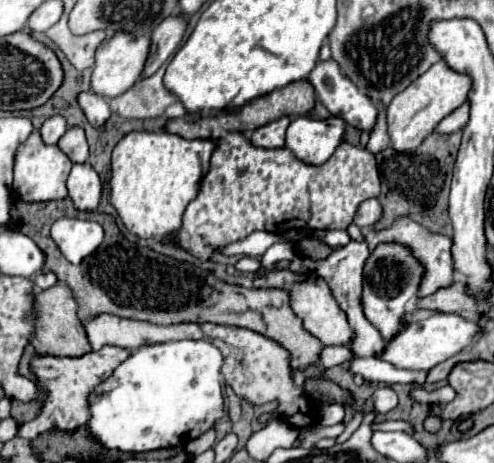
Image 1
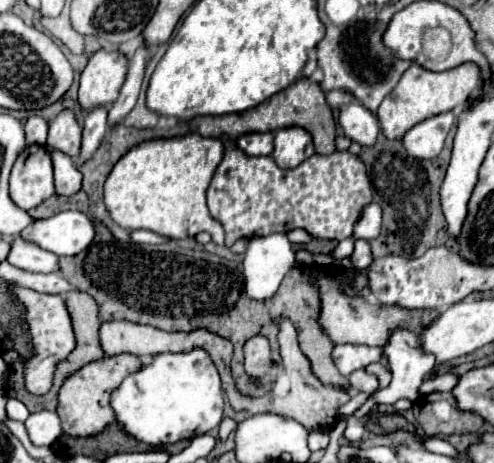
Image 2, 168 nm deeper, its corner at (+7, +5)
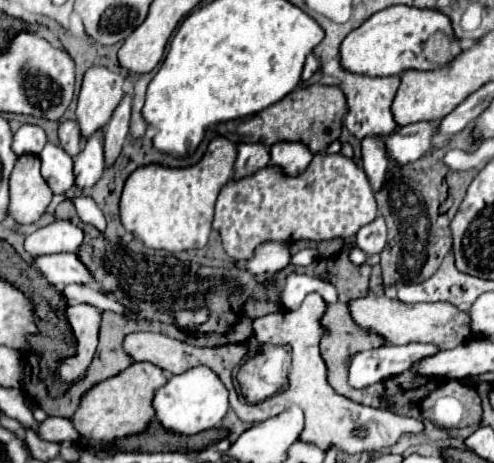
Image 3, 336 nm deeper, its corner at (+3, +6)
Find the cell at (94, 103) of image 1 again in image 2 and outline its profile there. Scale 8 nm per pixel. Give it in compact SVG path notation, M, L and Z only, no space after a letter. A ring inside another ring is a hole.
M96 106L86 112L84 132L82 132L82 150L80 150L80 158L76 160L78 166L96 152L98 144L106 134L106 128L108 128L108 112L104 106Z

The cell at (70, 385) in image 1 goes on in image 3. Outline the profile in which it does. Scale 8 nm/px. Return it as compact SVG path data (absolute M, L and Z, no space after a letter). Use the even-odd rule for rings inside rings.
M132 363L126 371L98 383L82 397L82 403L72 417L72 425L82 437L104 443L144 433L150 421L154 419L152 397L156 389L160 389L160 385L166 383L168 383L168 375L160 367L152 363Z

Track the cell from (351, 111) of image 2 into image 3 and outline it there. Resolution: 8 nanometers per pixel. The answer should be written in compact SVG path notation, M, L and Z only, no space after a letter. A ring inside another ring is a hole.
M366 137L362 139L362 169L370 181L370 187L374 193L378 193L384 187L386 181L386 167L388 157L384 151L382 137Z

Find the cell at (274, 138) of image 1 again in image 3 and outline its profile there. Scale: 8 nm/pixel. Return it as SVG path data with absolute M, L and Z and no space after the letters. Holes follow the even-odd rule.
M242 143L238 145L238 159L234 165L234 179L244 179L254 175L256 171L268 167L270 153L262 143Z

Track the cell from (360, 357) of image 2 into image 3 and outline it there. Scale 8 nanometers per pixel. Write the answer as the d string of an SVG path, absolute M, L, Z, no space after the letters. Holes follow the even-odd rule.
M384 345L378 349L362 351L350 361L350 385L356 389L370 387L388 377L400 375L410 369L416 361L436 355L440 349L436 345Z

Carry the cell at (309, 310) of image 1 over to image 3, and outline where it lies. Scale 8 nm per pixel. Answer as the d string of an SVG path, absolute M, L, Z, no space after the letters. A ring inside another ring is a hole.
M380 265L372 267L372 277L370 277L370 293L368 297L350 301L350 313L354 321L372 333L382 335L390 345L406 345L406 343L434 343L440 349L454 349L456 345L462 345L470 339L476 339L468 325L468 313L456 309L454 305L448 303L416 303L408 305L398 299L388 299L382 293L382 273Z

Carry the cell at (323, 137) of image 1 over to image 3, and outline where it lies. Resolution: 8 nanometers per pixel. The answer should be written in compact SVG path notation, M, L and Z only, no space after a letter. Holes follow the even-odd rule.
M276 143L270 147L270 165L278 167L288 177L304 173L310 161L312 153L302 143Z

